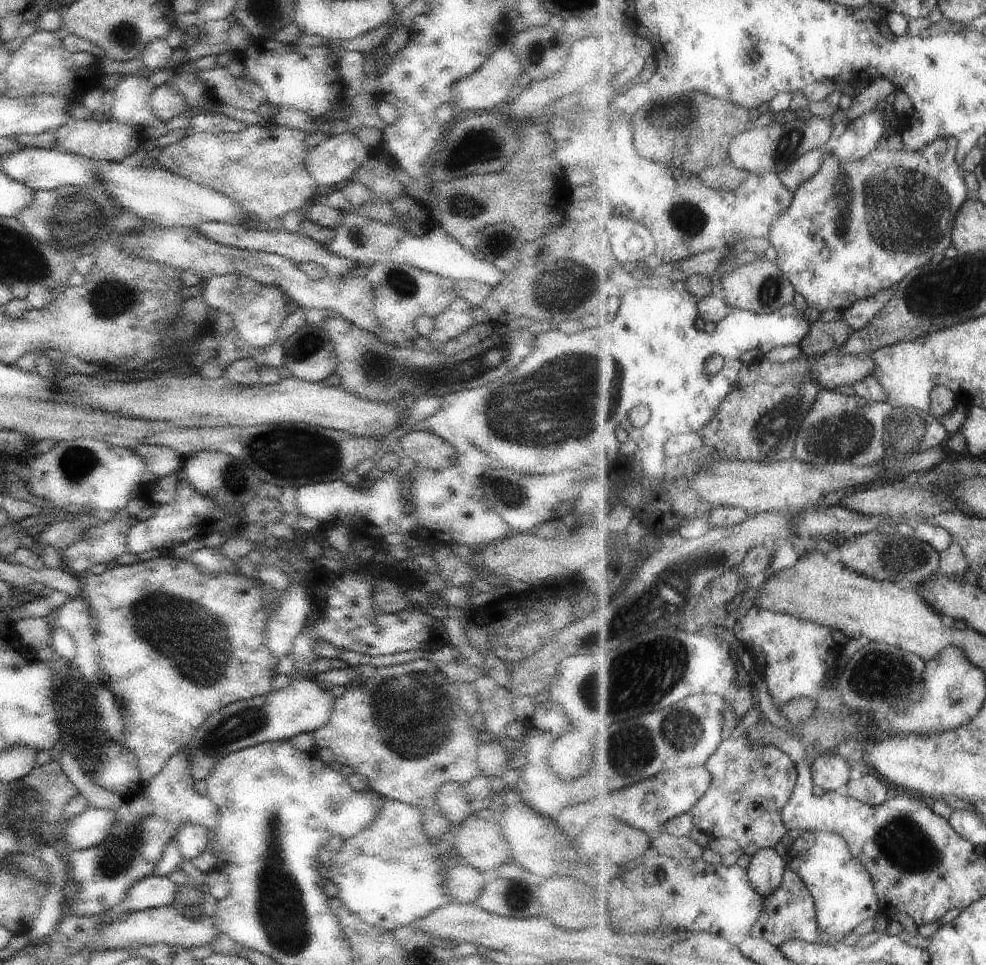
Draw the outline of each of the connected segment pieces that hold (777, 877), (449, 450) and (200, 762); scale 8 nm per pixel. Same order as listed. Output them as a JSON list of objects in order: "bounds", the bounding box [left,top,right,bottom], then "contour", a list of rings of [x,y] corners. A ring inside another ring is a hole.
[{"bounds":[749,849,789,897],"contour":[[[764,849],[753,858],[749,874],[756,890],[769,897],[783,885],[788,869],[789,862],[778,854],[778,850]]]},{"bounds":[401,431,457,471],"contour":[[[414,431],[401,440],[403,454],[412,459],[412,464],[426,470],[439,471],[451,467],[457,458],[455,448],[443,438],[428,431]]]},{"bounds":[187,675,335,780],"contour":[[[294,675],[292,682],[280,689],[274,689],[268,696],[259,696],[245,701],[236,701],[218,712],[209,716],[204,724],[196,729],[190,742],[187,744],[189,772],[194,780],[204,780],[217,762],[224,758],[228,753],[239,751],[248,747],[253,747],[265,742],[291,739],[297,734],[310,731],[324,726],[332,716],[335,697],[330,690],[324,690],[316,680],[312,680],[307,675]]]}]

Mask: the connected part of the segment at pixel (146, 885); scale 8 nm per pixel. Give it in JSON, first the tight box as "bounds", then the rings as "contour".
{"bounds":[122,874,176,911],"contour":[[[152,874],[134,884],[125,894],[122,907],[128,911],[141,911],[170,905],[176,889],[170,878]]]}

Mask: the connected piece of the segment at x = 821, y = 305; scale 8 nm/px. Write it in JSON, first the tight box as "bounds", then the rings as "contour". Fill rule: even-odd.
{"bounds":[770,137,970,312],"contour":[[[950,137],[935,140],[932,144],[925,146],[924,150],[909,151],[903,148],[894,152],[889,149],[876,149],[872,154],[859,161],[841,159],[835,152],[826,153],[822,170],[794,192],[792,204],[778,216],[777,221],[774,221],[771,228],[770,243],[777,251],[776,261],[778,262],[778,266],[780,266],[788,278],[791,278],[796,288],[820,312],[826,310],[845,312],[859,300],[870,298],[883,290],[897,286],[914,269],[927,266],[932,262],[932,258],[936,254],[944,254],[952,246],[952,243],[954,244],[954,232],[959,212],[967,204],[968,198],[970,198],[970,190],[968,190],[968,184],[966,184],[966,174],[968,174],[968,171],[958,162],[958,152],[959,140]]]}

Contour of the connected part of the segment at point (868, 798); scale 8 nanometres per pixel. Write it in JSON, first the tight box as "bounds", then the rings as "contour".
{"bounds":[844,772,892,806],"contour":[[[867,772],[859,779],[851,780],[844,792],[872,806],[880,806],[892,796],[886,780],[880,780],[876,773]]]}

